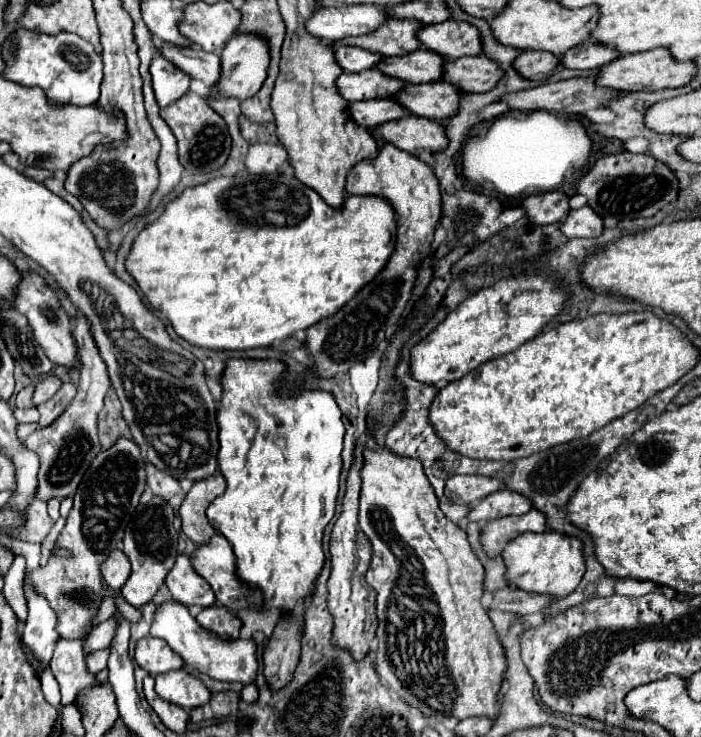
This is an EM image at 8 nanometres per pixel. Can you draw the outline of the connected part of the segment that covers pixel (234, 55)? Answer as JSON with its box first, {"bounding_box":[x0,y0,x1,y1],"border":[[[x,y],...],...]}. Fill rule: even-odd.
{"bounding_box":[212,33,270,101],"border":[[[238,33],[224,45],[222,59],[224,59],[222,61],[222,79],[212,89],[212,97],[236,97],[236,99],[244,101],[244,99],[256,95],[268,77],[270,47],[266,43],[266,37],[256,35],[256,33]]]}

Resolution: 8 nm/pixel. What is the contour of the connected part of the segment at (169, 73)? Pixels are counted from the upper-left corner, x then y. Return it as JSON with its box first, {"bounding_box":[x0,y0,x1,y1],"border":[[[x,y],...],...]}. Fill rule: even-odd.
{"bounding_box":[150,55,192,107],"border":[[[162,55],[152,59],[150,73],[156,101],[160,107],[166,107],[176,99],[180,99],[188,91],[192,81],[190,77],[186,77],[186,73],[176,69],[176,65],[170,65],[170,61],[166,61]]]}

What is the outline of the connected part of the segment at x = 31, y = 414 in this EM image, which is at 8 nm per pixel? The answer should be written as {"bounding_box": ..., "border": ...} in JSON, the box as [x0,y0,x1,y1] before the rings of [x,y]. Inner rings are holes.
{"bounding_box":[14,407,38,423],"border":[[[32,407],[32,409],[16,409],[14,415],[16,415],[18,423],[34,423],[34,421],[38,421],[38,409],[36,407]]]}

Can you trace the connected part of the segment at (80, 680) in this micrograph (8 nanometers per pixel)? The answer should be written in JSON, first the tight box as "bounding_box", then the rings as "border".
{"bounding_box":[50,639,102,705],"border":[[[60,639],[50,659],[50,669],[59,683],[61,703],[64,705],[72,704],[80,691],[102,685],[86,667],[82,641]]]}

